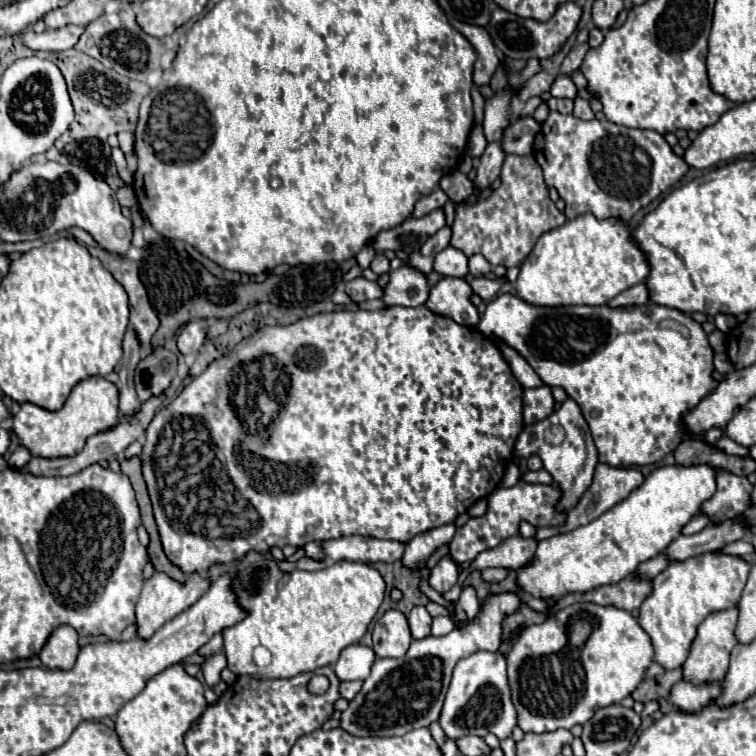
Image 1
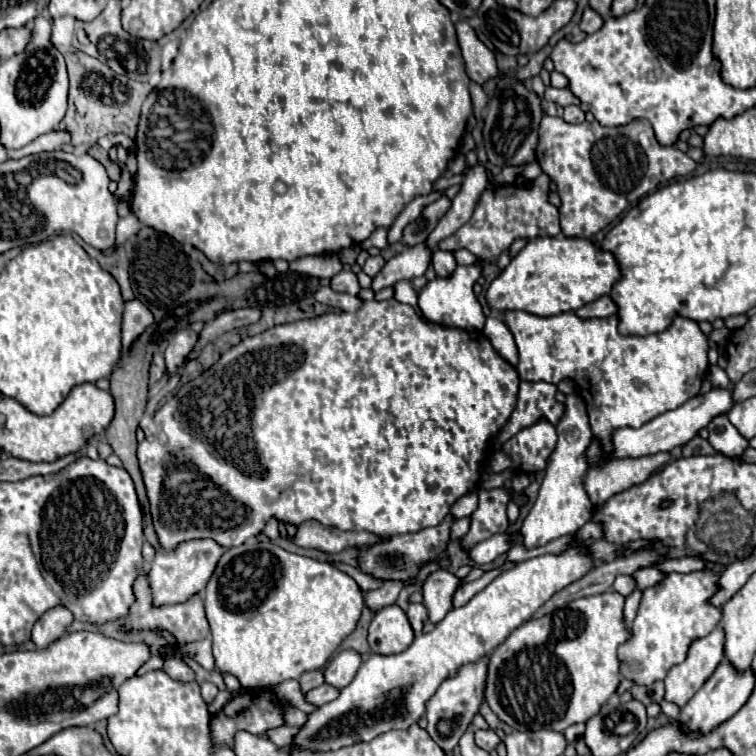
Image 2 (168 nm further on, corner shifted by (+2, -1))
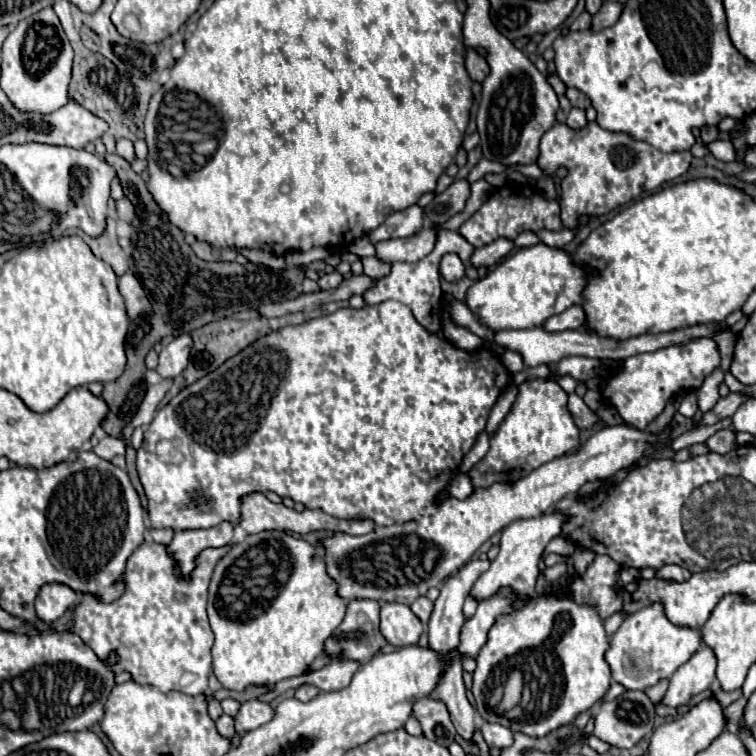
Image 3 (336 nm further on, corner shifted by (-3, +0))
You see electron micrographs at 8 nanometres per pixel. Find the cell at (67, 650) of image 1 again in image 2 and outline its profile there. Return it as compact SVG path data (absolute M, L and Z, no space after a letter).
M63 604L49 608L33 626L35 646L45 648L47 644L51 644L51 640L57 640L59 636L67 634L67 628L71 622L73 622L73 614Z

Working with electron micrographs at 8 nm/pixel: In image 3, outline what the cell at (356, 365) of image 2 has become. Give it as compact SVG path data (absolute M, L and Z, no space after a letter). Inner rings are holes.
M384 301L378 305L368 305L362 309L338 309L330 315L316 317L302 325L288 325L280 331L272 331L256 343L250 343L244 351L222 363L216 371L208 373L206 377L198 379L196 383L184 387L174 399L170 399L168 405L164 405L154 421L148 425L144 433L144 443L136 451L138 453L138 473L140 481L144 485L146 497L148 497L148 517L154 529L174 529L174 531L186 531L186 529L208 529L216 527L216 523L228 521L232 525L240 523L240 503L244 495L250 495L252 491L274 491L276 495L290 497L294 503L302 503L306 509L322 509L324 513L338 517L338 519L372 519L374 525L398 525L416 521L420 517L428 517L432 513L434 505L440 505L444 499L450 499L448 487L452 479L458 475L458 467L464 459L464 455L474 447L478 435L484 431L488 413L496 405L498 395L502 389L510 383L508 371L486 347L478 349L478 361L474 363L474 355L470 351L464 351L456 347L454 343L442 339L436 333L424 331L420 323L416 323L412 311L400 303L400 301ZM162 439L180 439L182 441L182 463L164 463L156 455L156 445Z

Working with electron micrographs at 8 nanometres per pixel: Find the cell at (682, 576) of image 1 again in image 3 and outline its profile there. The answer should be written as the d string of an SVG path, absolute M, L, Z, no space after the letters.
M656 601L624 619L624 623L612 635L610 649L606 651L606 661L612 669L612 679L616 683L624 685L626 689L642 691L656 685L664 677L672 677L672 673L680 665L684 665L700 647L700 631L670 623L664 613L664 605Z

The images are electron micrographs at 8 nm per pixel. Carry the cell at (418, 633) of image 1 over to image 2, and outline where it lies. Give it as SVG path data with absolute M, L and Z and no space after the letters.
M409 604L407 618L409 618L415 634L419 636L421 634L421 628L423 628L423 622L427 620L427 608L423 604Z

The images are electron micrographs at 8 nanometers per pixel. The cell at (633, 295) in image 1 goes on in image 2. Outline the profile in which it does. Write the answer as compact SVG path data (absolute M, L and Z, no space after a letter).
M601 296L585 306L581 306L579 310L575 310L575 314L583 320L587 318L605 318L605 316L613 316L615 314L615 304L609 296Z

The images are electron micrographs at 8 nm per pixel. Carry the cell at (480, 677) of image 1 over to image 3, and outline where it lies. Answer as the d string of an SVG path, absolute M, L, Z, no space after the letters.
M424 697L414 703L414 717L420 721L424 729L424 737L430 741L436 741L438 745L450 747L454 743L454 723L450 719L448 707L440 703L438 699Z

